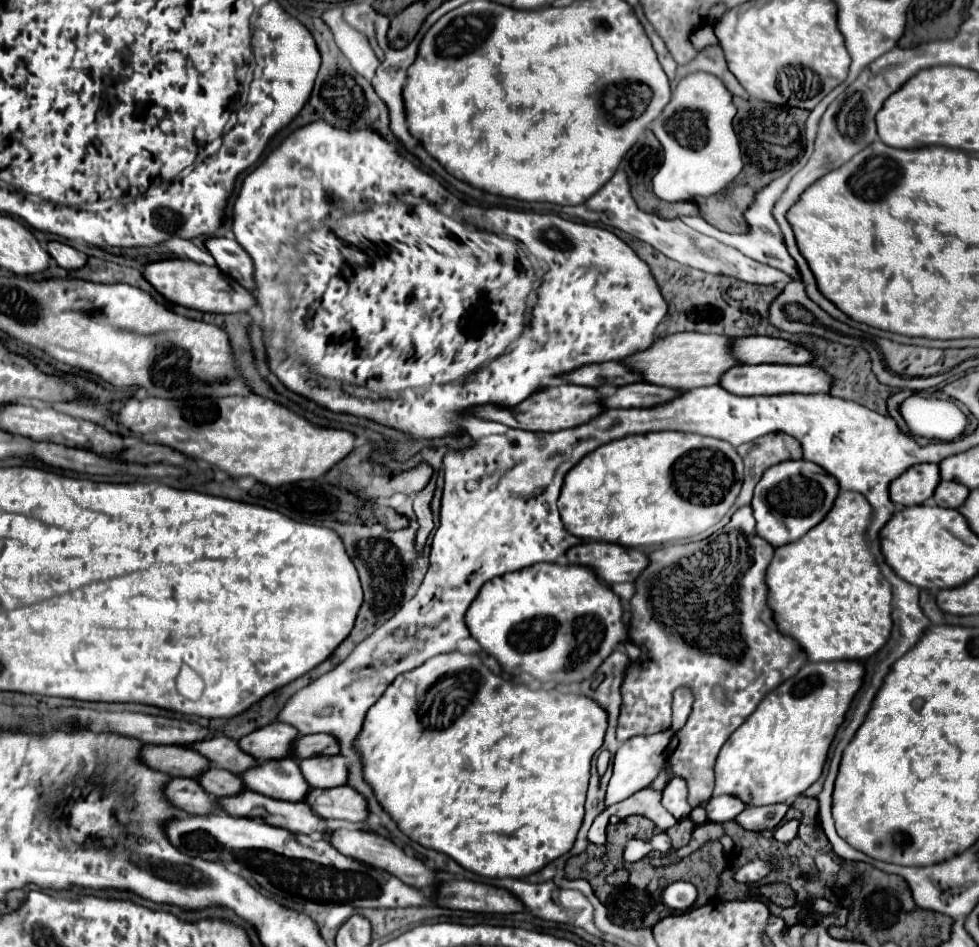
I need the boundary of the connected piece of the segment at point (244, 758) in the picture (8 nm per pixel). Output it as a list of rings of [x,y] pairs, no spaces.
[[[221,735],[213,737],[213,739],[207,739],[207,741],[195,741],[195,743],[185,745],[185,747],[197,751],[199,755],[203,753],[203,757],[209,759],[209,763],[213,767],[227,769],[235,775],[243,773],[245,769],[249,769],[257,763],[251,755],[247,755],[239,749],[237,741],[233,741],[229,737],[221,737]]]

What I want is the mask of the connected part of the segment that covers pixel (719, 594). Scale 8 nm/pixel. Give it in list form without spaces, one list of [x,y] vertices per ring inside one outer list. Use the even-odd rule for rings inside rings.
[[[743,505],[739,507],[731,521],[715,531],[711,537],[703,539],[703,541],[697,541],[697,543],[687,543],[687,545],[669,545],[669,547],[661,547],[653,553],[649,553],[649,565],[641,571],[641,575],[635,579],[635,595],[631,597],[631,625],[629,625],[629,639],[633,643],[637,643],[641,647],[641,655],[637,661],[631,661],[625,675],[623,675],[623,683],[621,683],[621,697],[623,697],[623,703],[621,703],[621,713],[619,713],[619,719],[617,719],[616,735],[617,741],[627,741],[635,735],[645,735],[645,733],[659,733],[659,731],[665,731],[669,729],[669,721],[671,721],[671,701],[673,701],[673,691],[677,687],[689,687],[693,697],[695,697],[695,703],[693,703],[693,711],[685,723],[685,727],[681,731],[677,731],[671,739],[671,759],[663,763],[659,775],[651,781],[649,789],[663,789],[667,785],[667,781],[671,777],[681,777],[687,781],[687,789],[689,789],[689,805],[691,807],[699,807],[701,803],[709,801],[711,795],[713,795],[713,783],[715,783],[715,775],[713,775],[713,765],[715,765],[715,759],[717,759],[717,753],[719,749],[723,747],[723,743],[729,739],[729,735],[755,711],[755,707],[759,705],[759,701],[765,697],[765,693],[769,693],[771,689],[775,689],[777,685],[781,685],[785,679],[789,679],[791,675],[797,673],[797,669],[805,663],[805,655],[801,653],[799,645],[791,639],[791,637],[785,637],[783,633],[777,631],[777,625],[771,617],[771,611],[767,607],[767,585],[765,585],[765,569],[767,565],[771,563],[771,557],[773,557],[773,545],[767,543],[763,537],[759,537],[755,533],[755,517],[753,517],[753,509],[749,505]]]

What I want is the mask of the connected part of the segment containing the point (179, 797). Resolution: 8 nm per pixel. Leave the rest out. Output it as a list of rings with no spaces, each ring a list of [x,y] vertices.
[[[173,777],[165,789],[163,789],[165,799],[175,807],[185,813],[213,813],[217,811],[215,799],[211,799],[195,779],[185,779],[185,777]]]

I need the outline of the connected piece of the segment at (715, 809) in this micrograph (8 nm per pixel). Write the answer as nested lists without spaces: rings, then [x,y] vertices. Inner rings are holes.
[[[719,795],[719,797],[713,797],[707,803],[705,813],[707,813],[707,821],[711,821],[711,823],[725,823],[725,821],[735,819],[743,809],[745,809],[745,805],[737,797]]]

